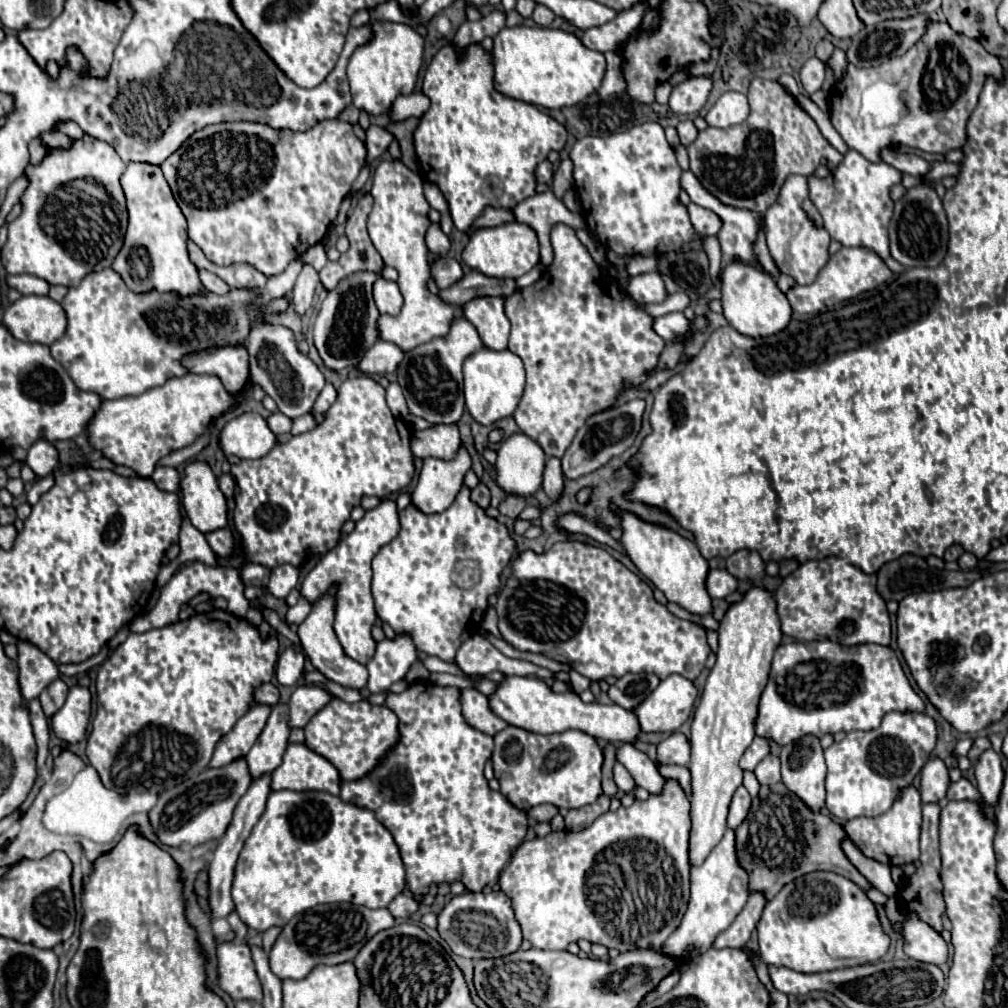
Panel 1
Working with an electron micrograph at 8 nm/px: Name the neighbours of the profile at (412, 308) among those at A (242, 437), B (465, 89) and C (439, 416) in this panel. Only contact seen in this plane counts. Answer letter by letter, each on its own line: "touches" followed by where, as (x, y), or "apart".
A: apart
B: touches (420, 176)
C: touches (435, 336)

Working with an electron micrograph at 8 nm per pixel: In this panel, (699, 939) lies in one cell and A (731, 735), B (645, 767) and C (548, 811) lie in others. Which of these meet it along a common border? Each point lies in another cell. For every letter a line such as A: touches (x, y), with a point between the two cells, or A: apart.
A: touches (711, 850)
B: apart
C: apart

